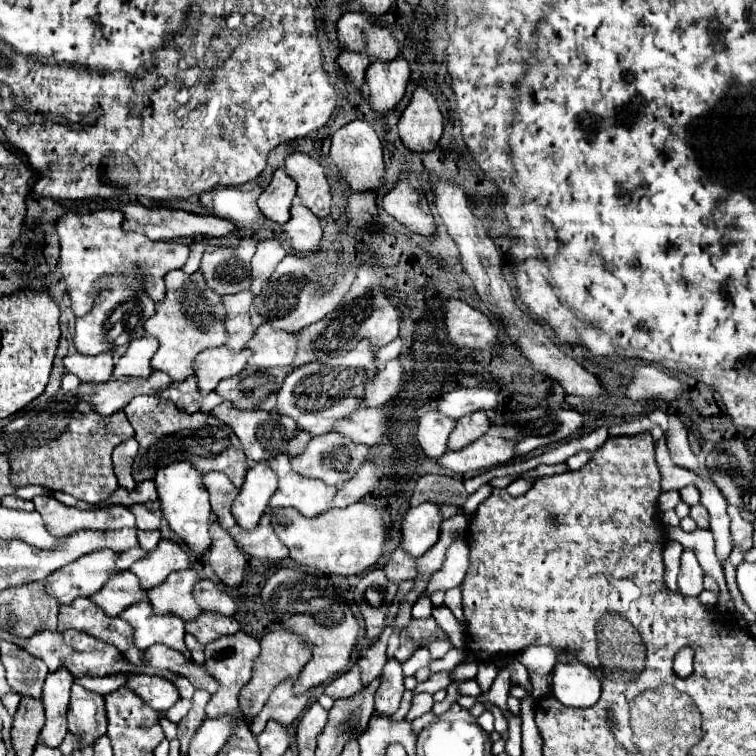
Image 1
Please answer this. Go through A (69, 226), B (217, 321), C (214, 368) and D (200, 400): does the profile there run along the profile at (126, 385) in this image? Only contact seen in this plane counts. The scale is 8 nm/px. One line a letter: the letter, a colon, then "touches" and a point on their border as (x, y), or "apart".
A: apart
B: touches (165, 372)
C: apart
D: touches (165, 390)

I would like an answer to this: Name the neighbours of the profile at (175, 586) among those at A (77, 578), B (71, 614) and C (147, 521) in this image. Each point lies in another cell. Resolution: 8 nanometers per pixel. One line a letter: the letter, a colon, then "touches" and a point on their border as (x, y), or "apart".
A: apart
B: apart
C: apart

